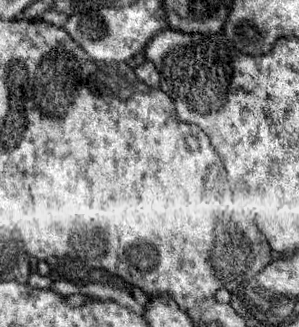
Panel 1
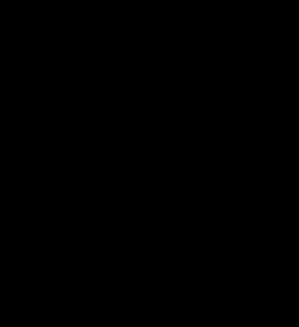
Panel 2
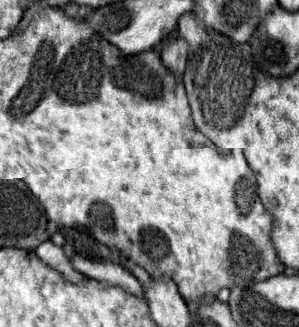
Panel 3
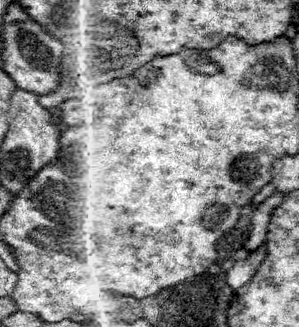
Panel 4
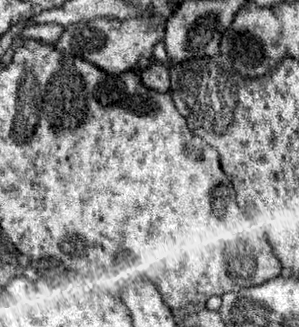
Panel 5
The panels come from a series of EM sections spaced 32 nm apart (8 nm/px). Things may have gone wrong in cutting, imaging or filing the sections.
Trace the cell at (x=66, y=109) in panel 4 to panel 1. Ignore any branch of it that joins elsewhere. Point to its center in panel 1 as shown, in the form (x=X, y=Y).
(x=150, y=75)

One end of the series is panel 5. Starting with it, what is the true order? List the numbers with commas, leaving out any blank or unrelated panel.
5, 4, 3, 1

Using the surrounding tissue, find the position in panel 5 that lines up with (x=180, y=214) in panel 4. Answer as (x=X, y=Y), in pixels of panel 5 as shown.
(x=67, y=214)

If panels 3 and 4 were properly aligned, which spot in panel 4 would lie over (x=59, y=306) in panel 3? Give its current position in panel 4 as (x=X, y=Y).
(x=293, y=268)

